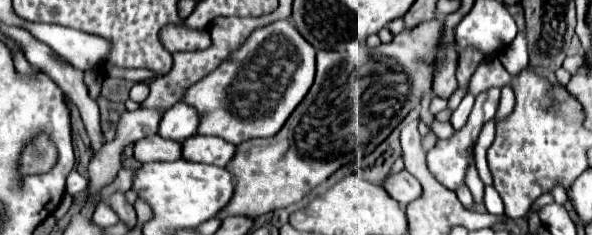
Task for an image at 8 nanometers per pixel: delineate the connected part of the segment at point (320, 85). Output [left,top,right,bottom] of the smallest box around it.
[219,20,443,218]

